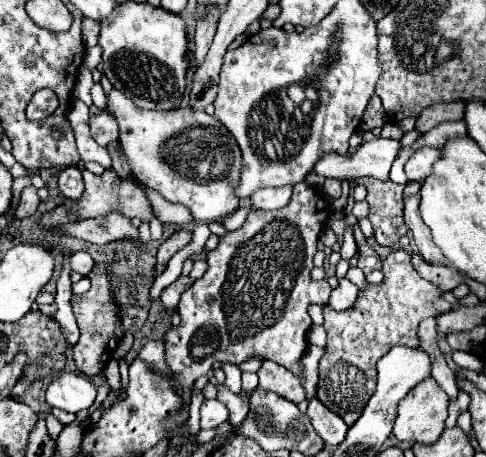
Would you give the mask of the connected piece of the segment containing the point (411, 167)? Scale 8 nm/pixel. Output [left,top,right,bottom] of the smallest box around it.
[404,146,440,182]

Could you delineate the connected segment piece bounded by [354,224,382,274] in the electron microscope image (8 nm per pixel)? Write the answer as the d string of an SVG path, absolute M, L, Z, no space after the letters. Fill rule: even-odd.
M358 224L354 226L354 236L356 236L356 244L358 244L358 254L360 254L360 256L358 256L358 268L360 268L364 274L368 274L368 272L372 272L372 270L378 270L378 268L382 266L382 258L376 254L374 248L370 248L370 246L366 244L366 238L362 236Z

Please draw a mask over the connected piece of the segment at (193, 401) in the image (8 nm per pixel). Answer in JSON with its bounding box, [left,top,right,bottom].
[188,390,204,436]

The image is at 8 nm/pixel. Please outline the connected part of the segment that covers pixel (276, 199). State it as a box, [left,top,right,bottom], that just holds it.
[250,186,292,210]

